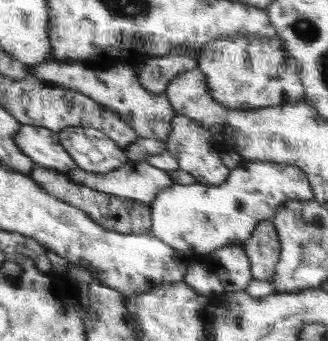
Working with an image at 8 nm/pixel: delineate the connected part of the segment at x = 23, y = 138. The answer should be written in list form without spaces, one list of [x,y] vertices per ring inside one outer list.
[[[24,125],[16,133],[16,146],[35,164],[60,172],[76,169],[76,162],[60,144],[59,135],[48,128]]]

